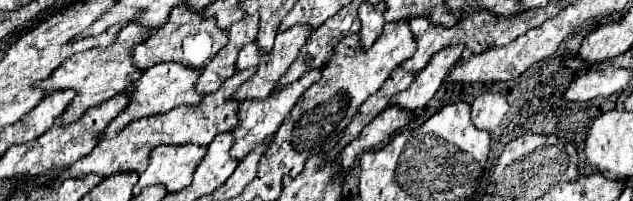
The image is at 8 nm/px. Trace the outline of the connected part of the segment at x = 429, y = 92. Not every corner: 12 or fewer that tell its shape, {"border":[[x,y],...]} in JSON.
{"border":[[465,45],[435,53],[391,105],[423,109],[463,59]]}

